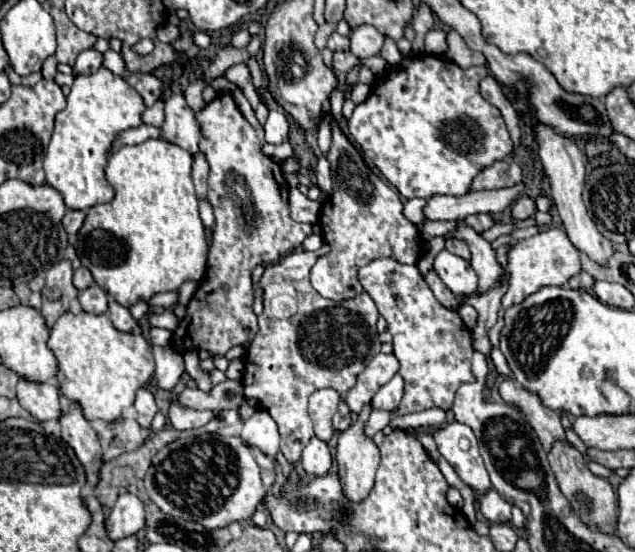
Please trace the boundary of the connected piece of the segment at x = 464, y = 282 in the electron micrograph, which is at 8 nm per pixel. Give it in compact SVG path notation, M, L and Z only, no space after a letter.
M441 251L435 257L433 269L441 277L441 281L451 289L453 295L467 297L477 291L477 275L473 267L469 265L469 261L457 257L455 253Z

